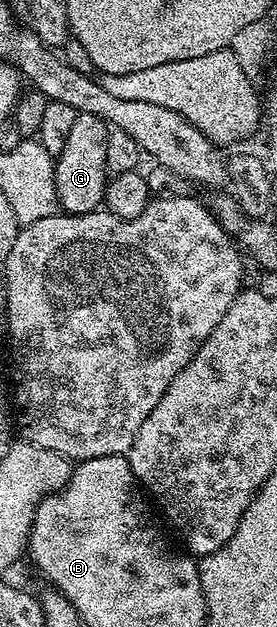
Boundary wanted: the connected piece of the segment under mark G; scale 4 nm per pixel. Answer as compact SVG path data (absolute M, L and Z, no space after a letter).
M79 112L76 123L64 142L64 150L54 161L58 206L63 213L71 216L88 214L103 203L108 179L104 154L108 151L109 133L110 128L105 120L96 118L96 114Z

